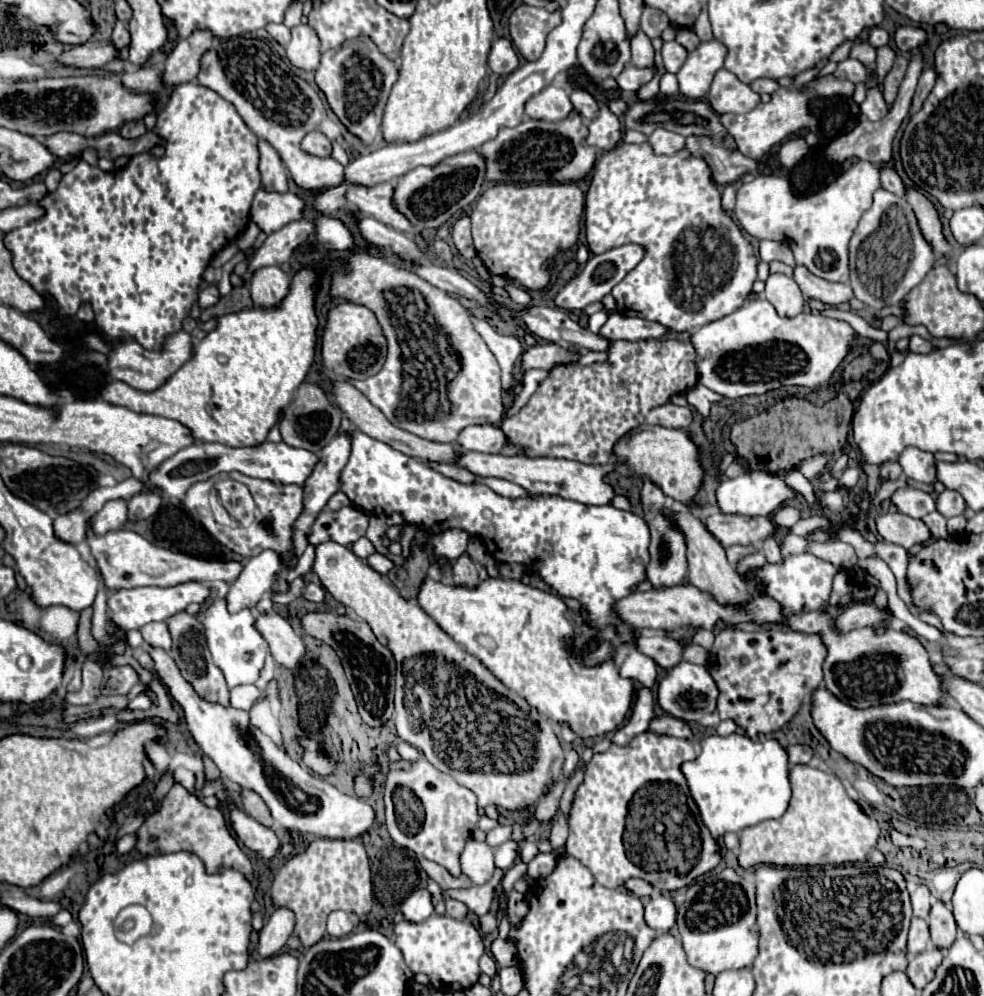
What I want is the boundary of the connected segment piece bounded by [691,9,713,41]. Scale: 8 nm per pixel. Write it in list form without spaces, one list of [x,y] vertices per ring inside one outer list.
[[[703,9],[703,11],[699,13],[699,17],[695,19],[695,23],[693,23],[691,29],[697,33],[697,37],[699,37],[701,41],[709,41],[709,39],[713,39],[711,25],[709,25],[709,17],[707,17],[707,9]]]

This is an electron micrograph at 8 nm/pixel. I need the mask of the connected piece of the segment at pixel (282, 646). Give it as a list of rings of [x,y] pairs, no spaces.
[[[257,615],[257,629],[269,643],[271,655],[281,667],[301,667],[305,657],[305,643],[299,635],[295,635],[291,625],[281,615]]]

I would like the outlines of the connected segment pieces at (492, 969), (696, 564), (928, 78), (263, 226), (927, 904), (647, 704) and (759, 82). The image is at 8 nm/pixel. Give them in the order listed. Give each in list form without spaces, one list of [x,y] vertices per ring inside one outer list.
[[[485,953],[485,955],[481,957],[479,967],[481,967],[481,971],[483,971],[485,975],[489,975],[489,977],[495,977],[495,975],[497,975],[497,963],[495,963],[495,959],[493,959],[489,953]]]
[[[665,511],[665,517],[685,535],[687,543],[687,579],[691,585],[699,587],[701,591],[709,591],[719,603],[745,603],[749,599],[749,587],[747,583],[735,573],[735,569],[729,565],[725,557],[725,547],[707,531],[703,519],[695,517],[689,511]]]
[[[931,65],[931,67],[927,67],[927,69],[923,69],[923,73],[921,73],[921,77],[919,77],[917,91],[915,91],[915,97],[913,97],[913,107],[911,107],[911,113],[913,113],[913,111],[919,111],[921,103],[927,99],[929,91],[933,89],[935,79],[937,79],[937,73],[935,73],[935,67],[933,67],[933,65]]]
[[[263,185],[257,189],[251,205],[251,221],[267,235],[281,229],[291,219],[299,219],[301,199],[295,193],[267,191]]]
[[[917,885],[911,891],[911,903],[913,903],[913,915],[921,917],[921,919],[929,919],[929,911],[931,911],[931,893],[927,889],[927,885]]]
[[[639,689],[635,707],[633,707],[633,715],[621,729],[615,731],[615,743],[625,745],[635,735],[645,733],[651,719],[653,719],[653,695],[649,689]]]
[[[755,79],[753,83],[751,83],[751,89],[755,91],[755,93],[775,93],[777,89],[779,89],[779,85],[773,81],[773,79]]]

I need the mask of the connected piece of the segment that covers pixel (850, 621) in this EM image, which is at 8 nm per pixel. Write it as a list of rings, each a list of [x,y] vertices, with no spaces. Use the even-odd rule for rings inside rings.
[[[859,601],[837,617],[837,627],[841,627],[841,631],[851,631],[857,627],[877,625],[881,621],[891,621],[891,619],[893,613],[889,611],[889,607],[877,607],[871,601]]]

